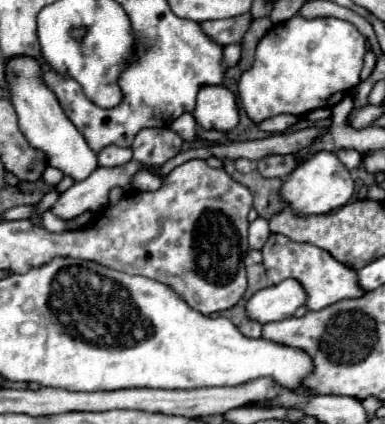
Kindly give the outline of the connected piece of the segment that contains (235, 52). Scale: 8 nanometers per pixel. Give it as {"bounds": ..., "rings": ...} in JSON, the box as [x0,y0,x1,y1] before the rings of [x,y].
{"bounds":[223,43,241,67],"rings":[[[233,43],[233,45],[227,45],[225,51],[223,51],[223,65],[225,67],[233,67],[241,57],[241,45],[239,43]]]}

